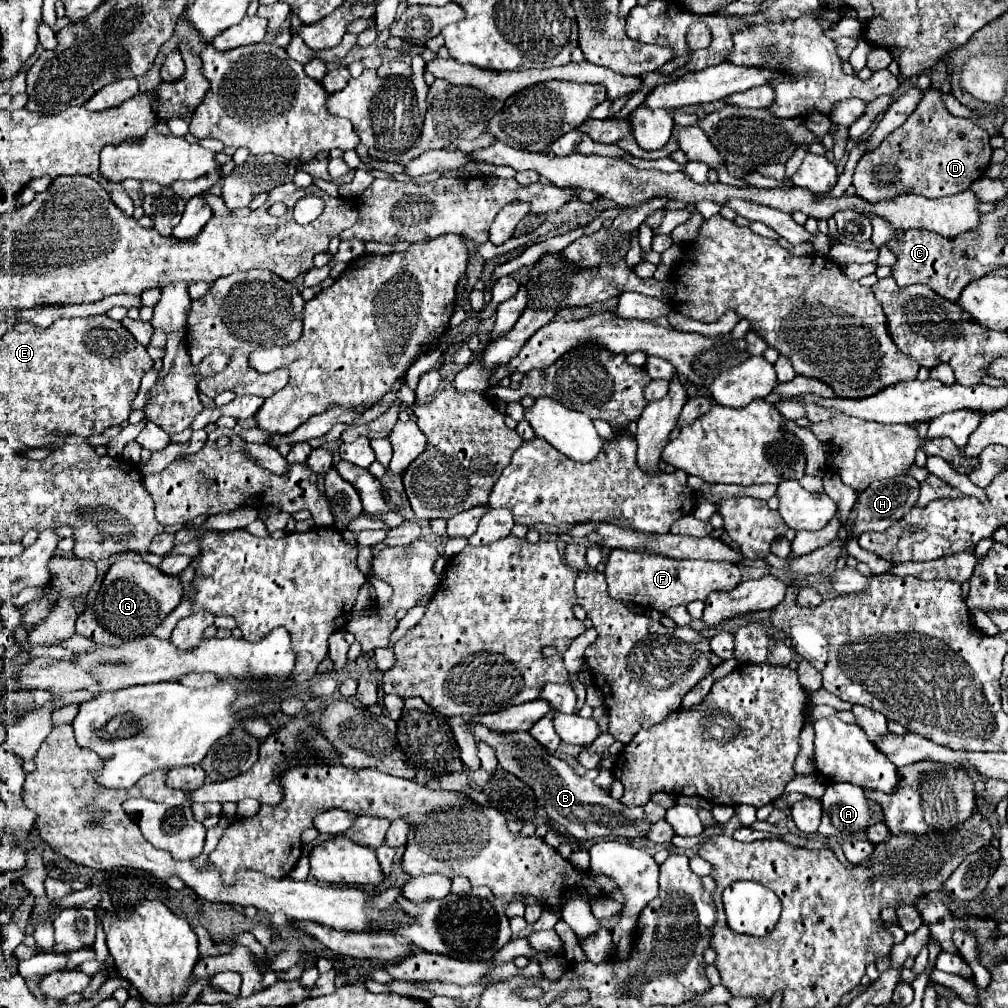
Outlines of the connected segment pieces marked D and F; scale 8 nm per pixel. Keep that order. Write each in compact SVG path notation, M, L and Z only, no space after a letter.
M930 89L904 125L882 141L880 149L864 153L856 165L852 185L856 195L868 203L894 199L902 193L938 199L962 193L974 181L984 177L984 171L990 165L990 155L990 135L970 119L954 117L942 101L942 91Z
M612 549L606 561L606 583L608 595L616 601L636 603L648 609L666 611L674 605L688 605L696 599L706 599L710 593L728 592L741 583L738 567L730 562L718 561L678 561L662 555L634 553L626 549Z

